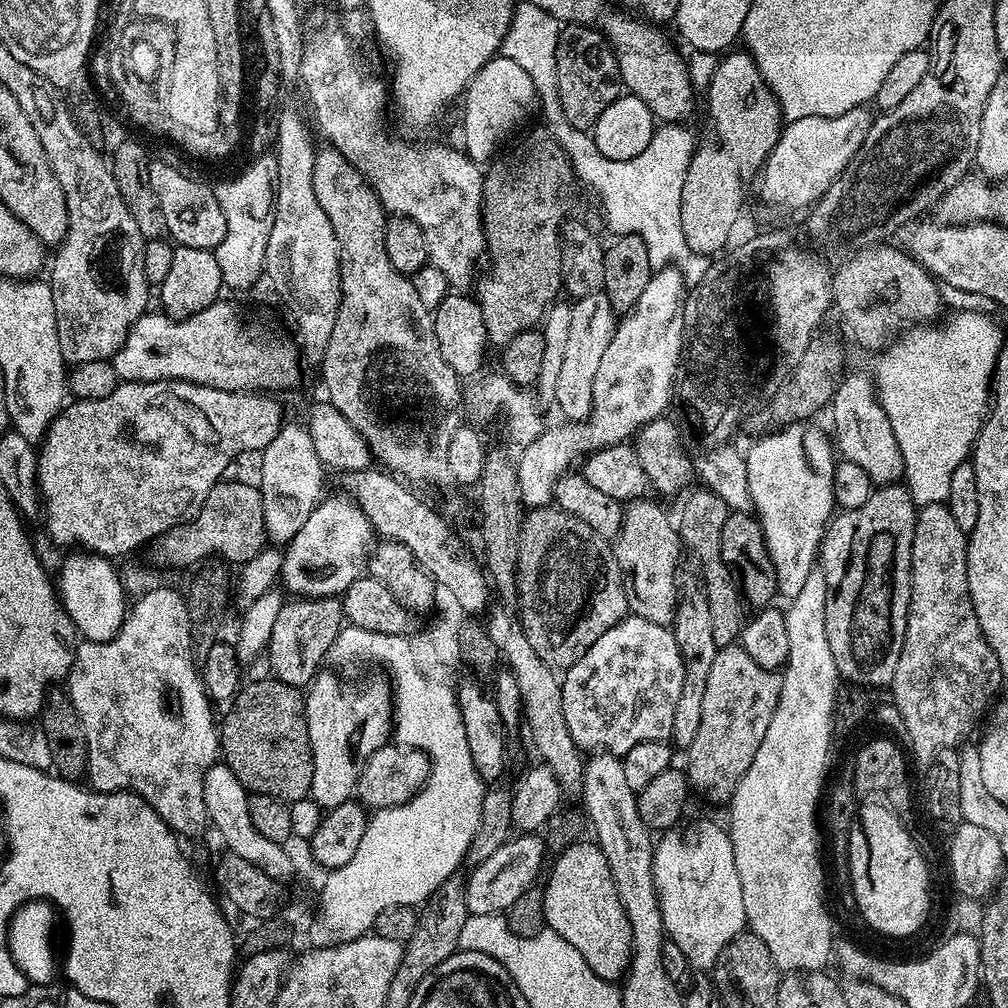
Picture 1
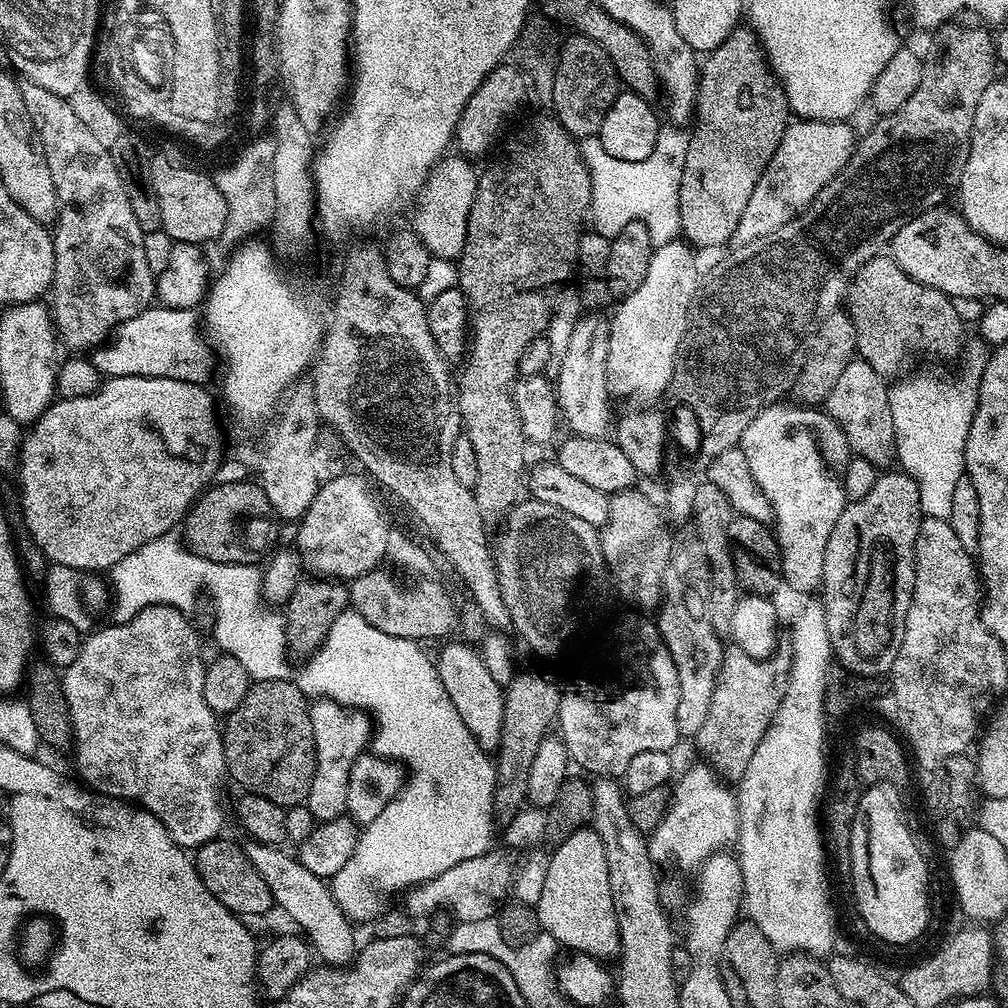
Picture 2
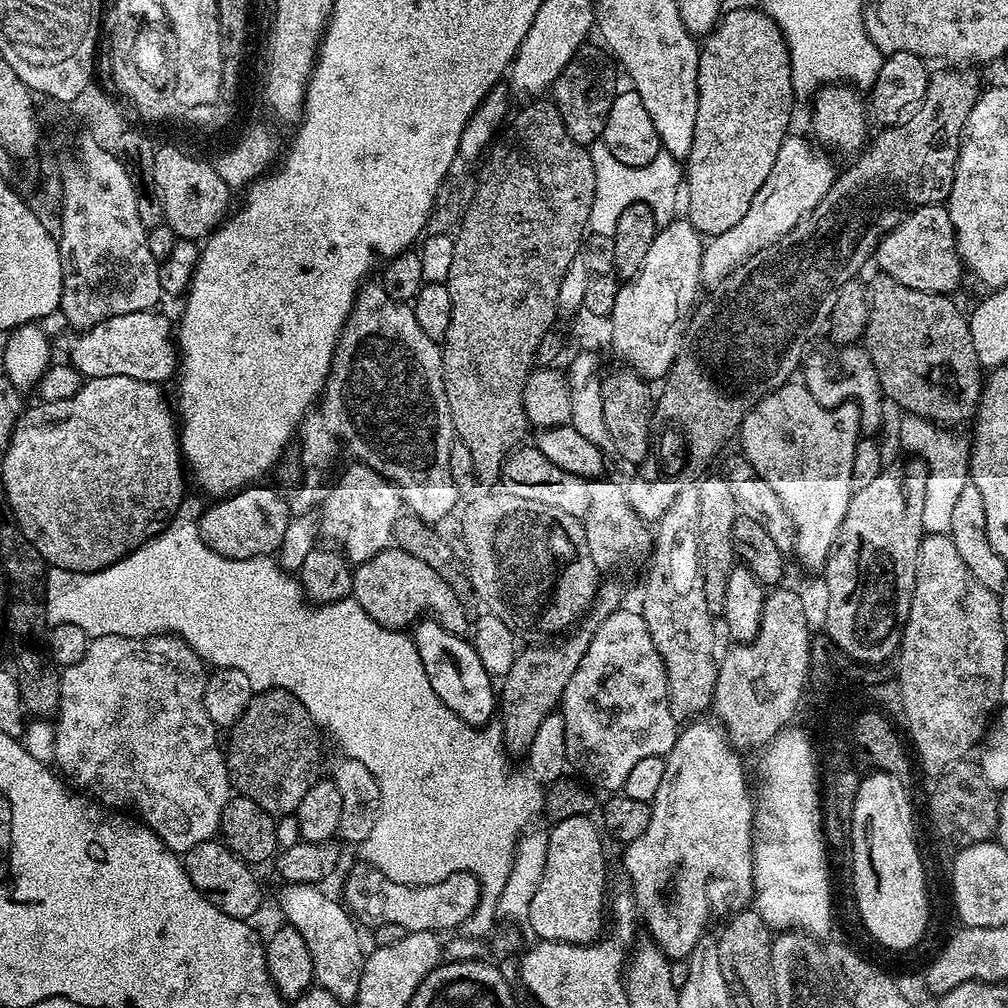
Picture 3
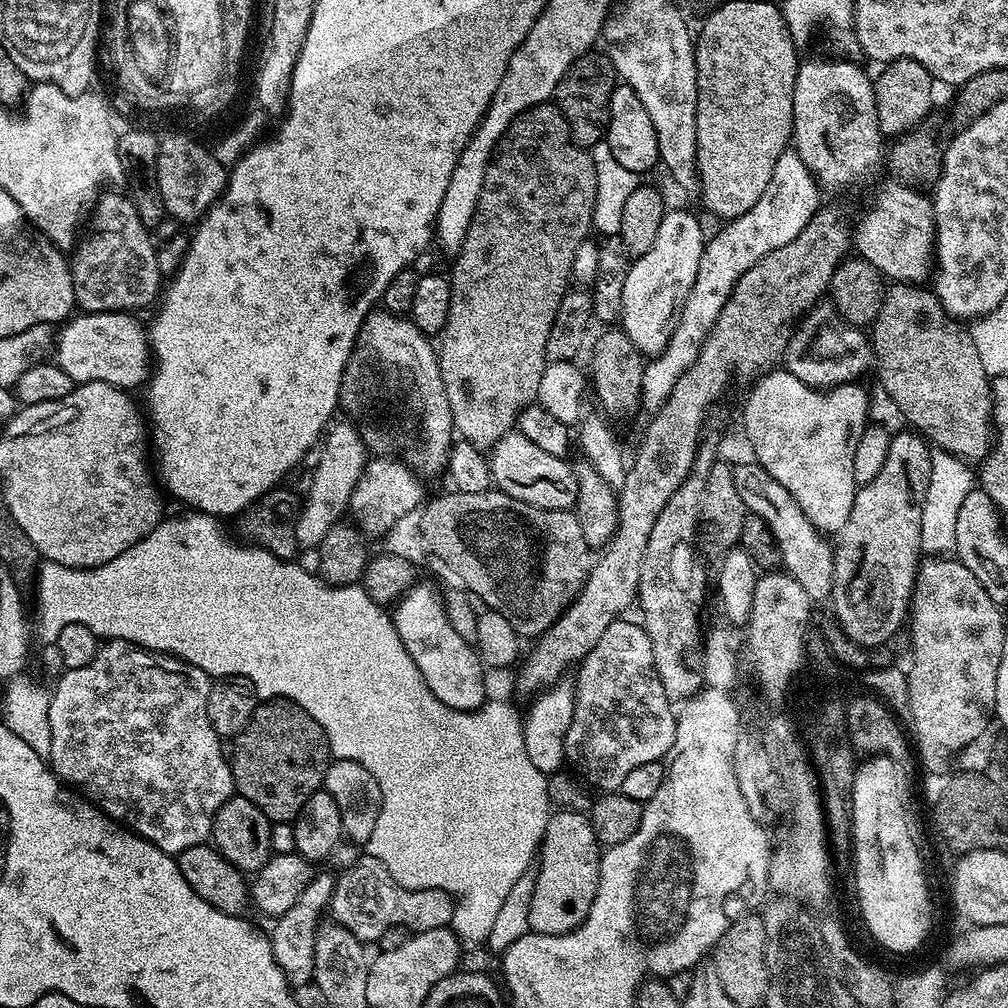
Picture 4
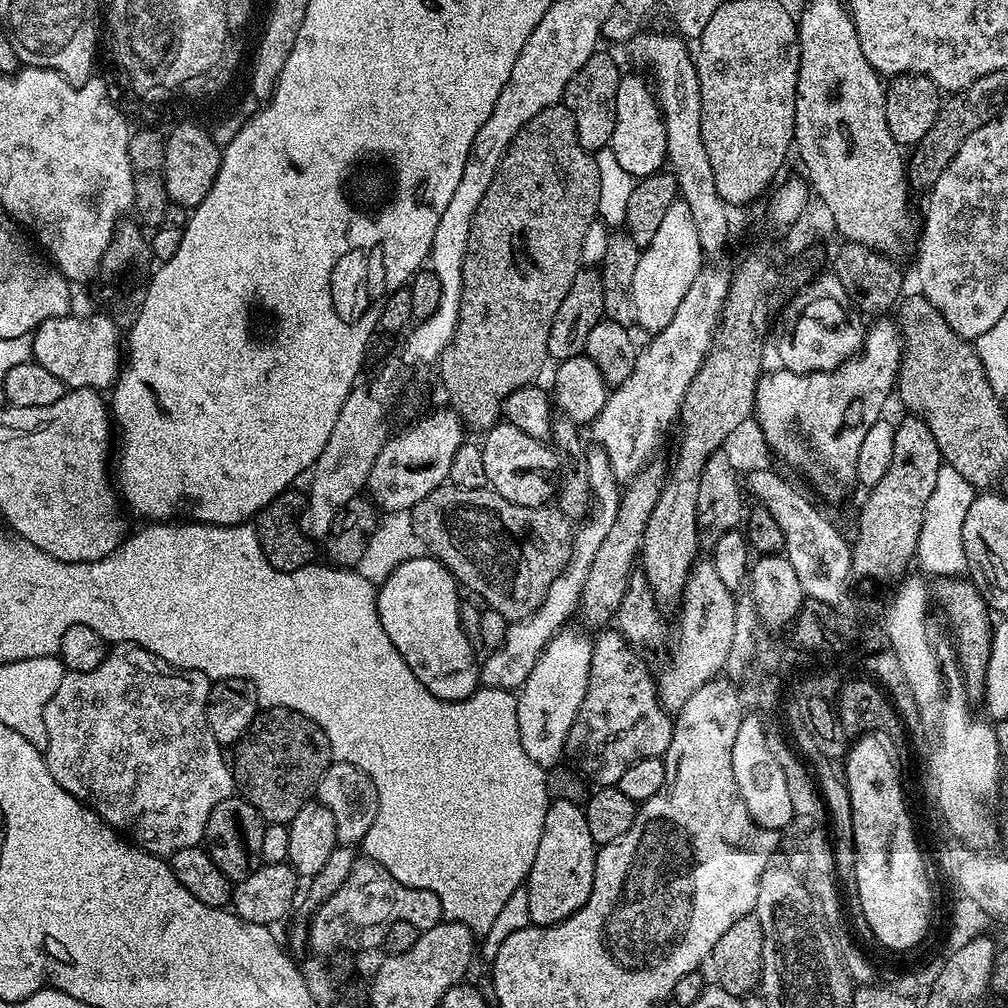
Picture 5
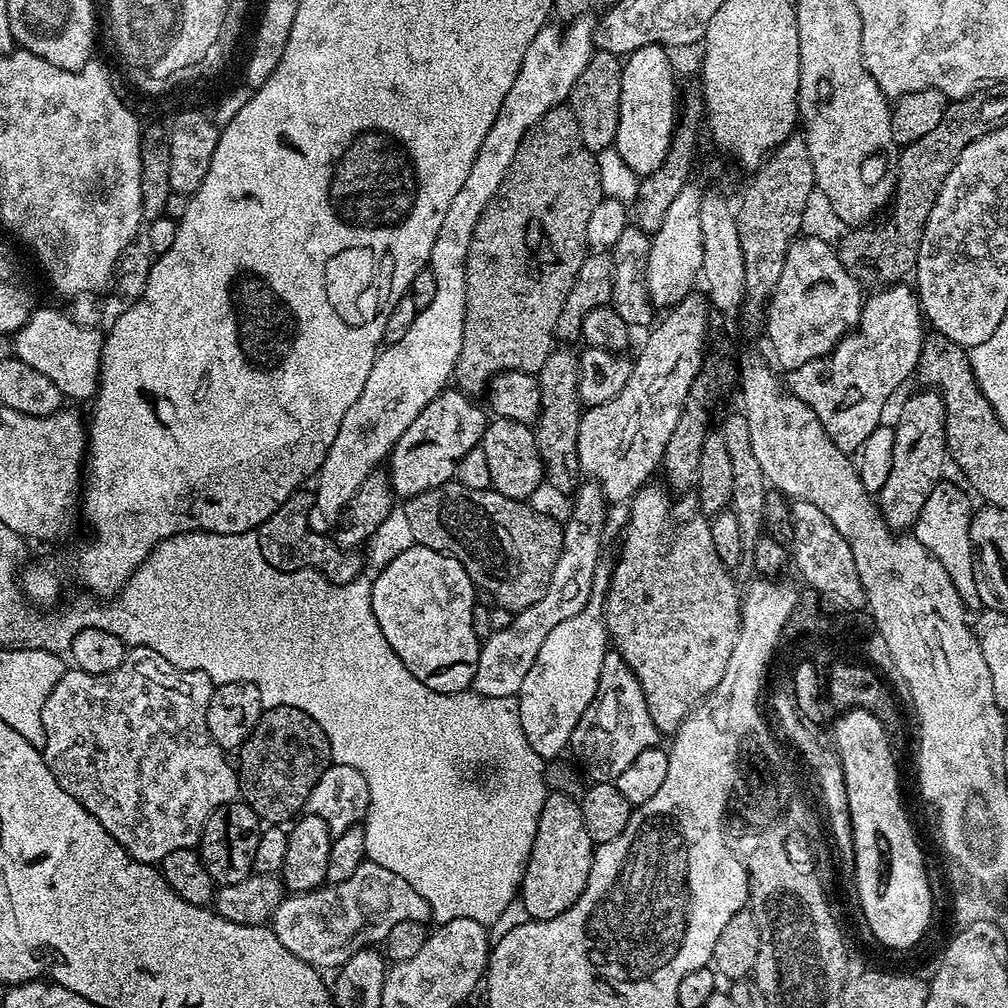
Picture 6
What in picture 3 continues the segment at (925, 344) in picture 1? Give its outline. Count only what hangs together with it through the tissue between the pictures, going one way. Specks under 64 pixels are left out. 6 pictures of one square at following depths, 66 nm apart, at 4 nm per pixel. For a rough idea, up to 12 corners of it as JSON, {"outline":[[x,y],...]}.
{"outline":[[911,414],[905,453],[928,467],[925,533],[948,533],[970,448],[949,429]]}

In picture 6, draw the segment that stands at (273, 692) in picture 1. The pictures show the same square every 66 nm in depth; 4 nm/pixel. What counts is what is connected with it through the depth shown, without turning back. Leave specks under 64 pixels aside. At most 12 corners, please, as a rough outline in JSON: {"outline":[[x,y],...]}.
{"outline":[[294,706],[264,710],[239,747],[239,799],[268,826],[305,811],[333,763]]}

